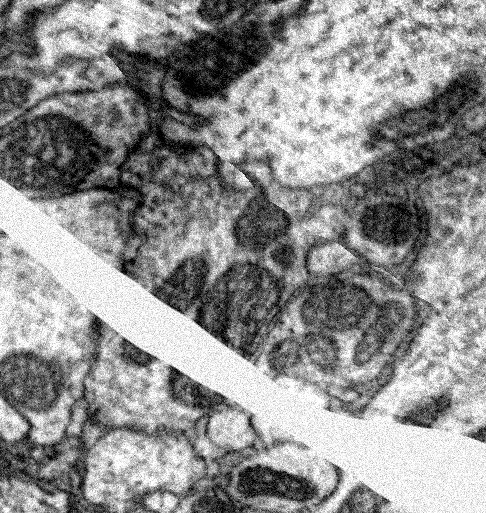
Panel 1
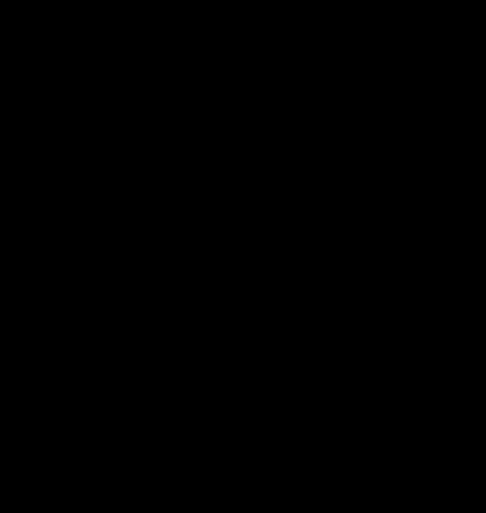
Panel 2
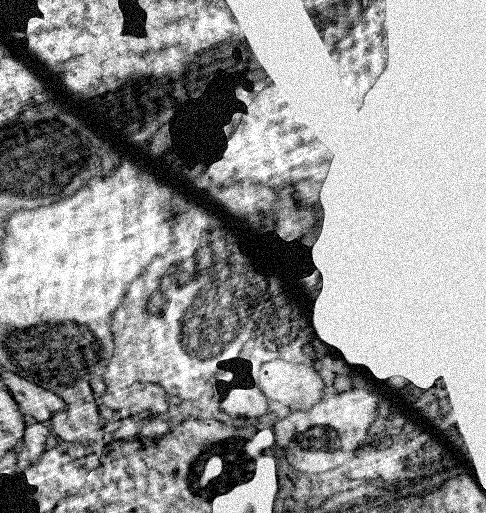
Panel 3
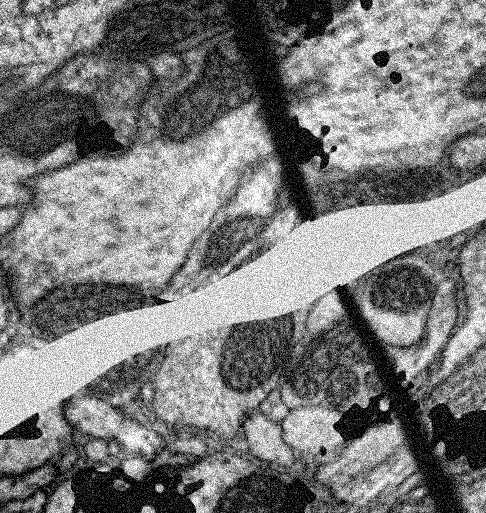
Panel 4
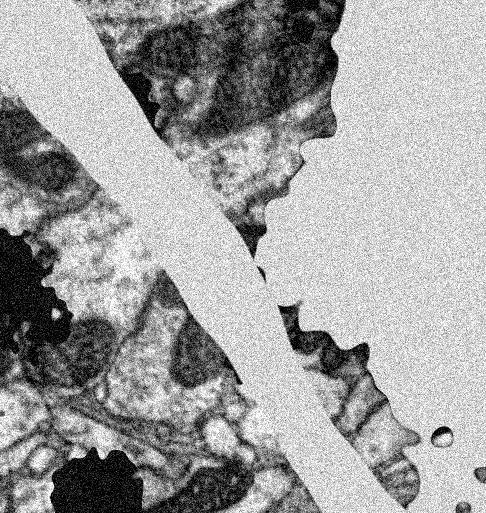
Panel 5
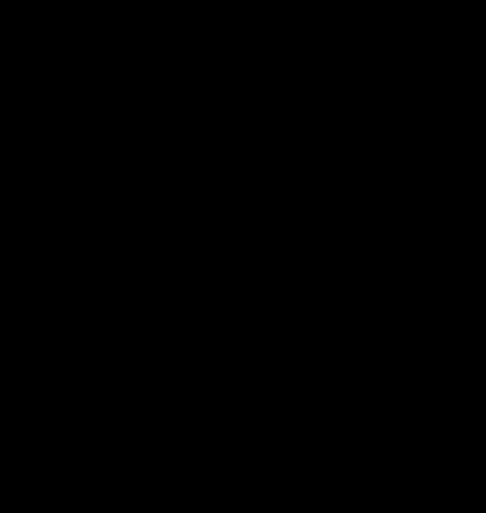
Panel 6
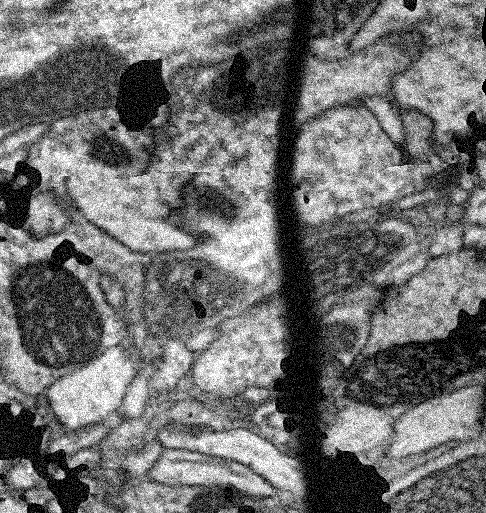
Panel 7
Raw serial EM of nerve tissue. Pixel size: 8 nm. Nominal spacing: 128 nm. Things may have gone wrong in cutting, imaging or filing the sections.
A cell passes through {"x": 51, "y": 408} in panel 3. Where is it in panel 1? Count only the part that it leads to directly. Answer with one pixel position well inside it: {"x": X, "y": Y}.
{"x": 4, "y": 419}

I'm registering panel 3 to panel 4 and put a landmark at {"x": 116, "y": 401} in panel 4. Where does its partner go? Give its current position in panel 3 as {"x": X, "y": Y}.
{"x": 80, "y": 394}

